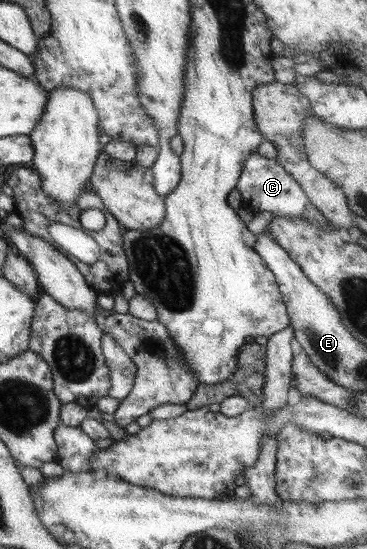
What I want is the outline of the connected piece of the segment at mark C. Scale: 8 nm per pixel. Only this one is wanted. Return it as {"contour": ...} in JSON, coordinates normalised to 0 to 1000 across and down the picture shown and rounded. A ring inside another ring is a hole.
{"contour":[[[692,275],[670,286],[659,315],[643,335],[654,350],[665,377],[692,392],[714,384],[736,384],[744,395],[828,395],[856,406],[866,417],[894,417],[894,401],[872,383],[861,381],[839,362],[823,339],[749,290],[736,290]],[[888,410],[888,412],[883,412]]]}

